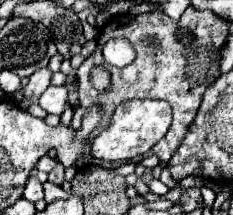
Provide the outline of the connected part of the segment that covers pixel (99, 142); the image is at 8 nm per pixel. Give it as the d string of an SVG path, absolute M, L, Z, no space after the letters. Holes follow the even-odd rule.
M127 100L119 104L111 116L109 126L91 142L91 156L101 160L131 160L135 156L143 156L153 148L155 142L171 126L171 106L165 100ZM147 118L155 118L155 126L147 126Z

